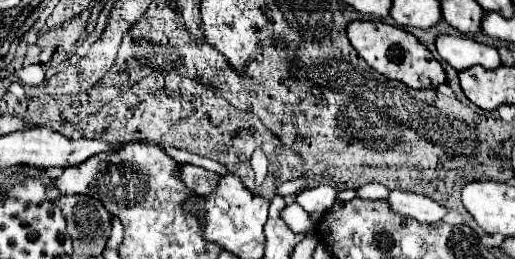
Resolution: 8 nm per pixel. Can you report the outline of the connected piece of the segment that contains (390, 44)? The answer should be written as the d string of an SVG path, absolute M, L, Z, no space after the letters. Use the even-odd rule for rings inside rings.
M354 20L346 26L346 34L356 48L356 52L378 72L382 72L390 80L404 82L410 88L424 90L424 88L438 88L446 82L446 72L442 70L440 62L434 60L430 50L416 40L410 32L386 24L382 20Z

